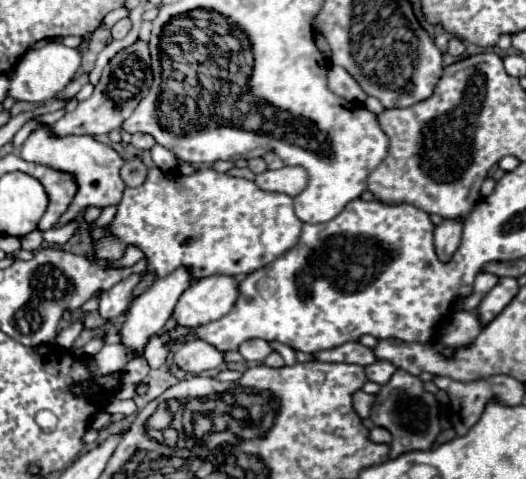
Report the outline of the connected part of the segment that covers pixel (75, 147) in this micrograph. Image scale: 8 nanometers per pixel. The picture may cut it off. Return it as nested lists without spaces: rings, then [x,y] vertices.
[[[39,126],[21,146],[19,156],[27,162],[33,164],[41,164],[41,166],[49,166],[53,170],[59,172],[69,172],[75,178],[77,184],[77,192],[73,202],[69,204],[69,208],[61,214],[61,220],[57,220],[55,226],[63,226],[67,222],[71,222],[79,212],[83,212],[89,206],[95,208],[105,208],[111,204],[119,204],[121,194],[123,194],[123,180],[121,180],[121,166],[125,164],[125,160],[107,144],[97,142],[93,136],[63,136],[63,138],[55,138],[47,126]]]

